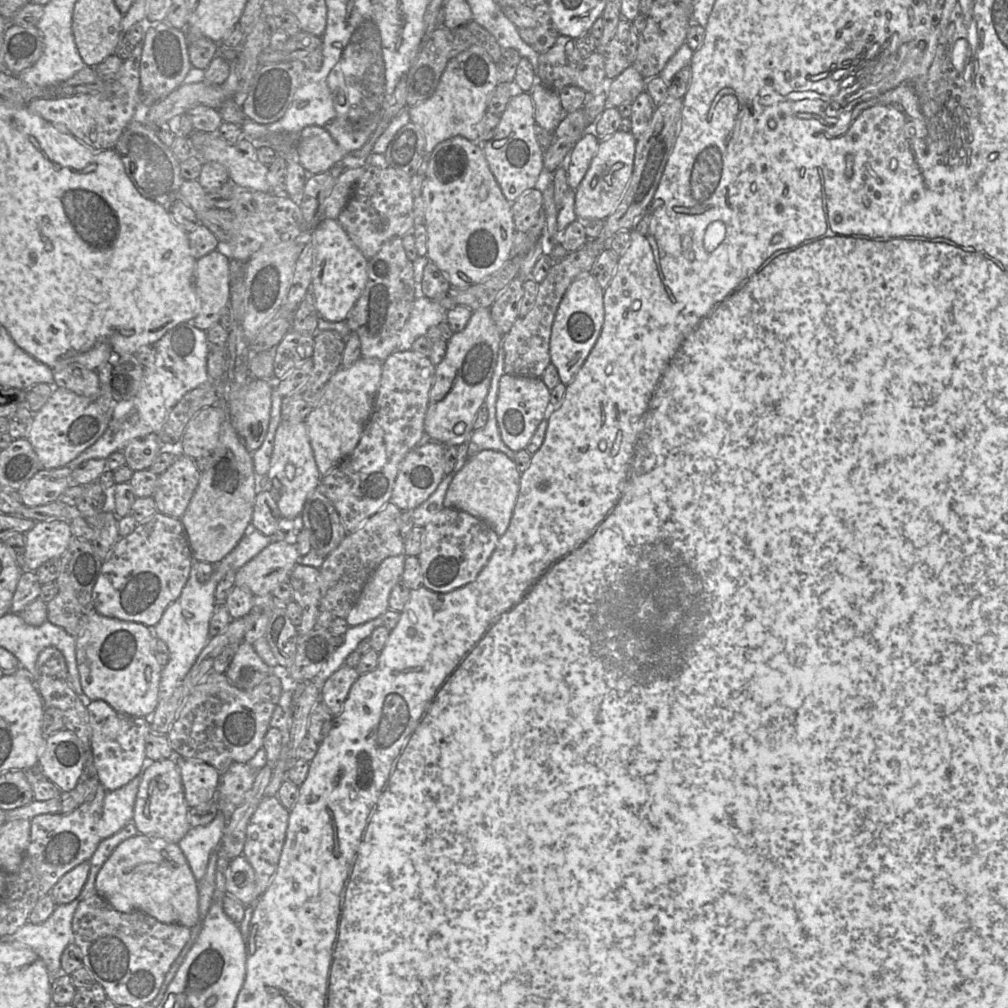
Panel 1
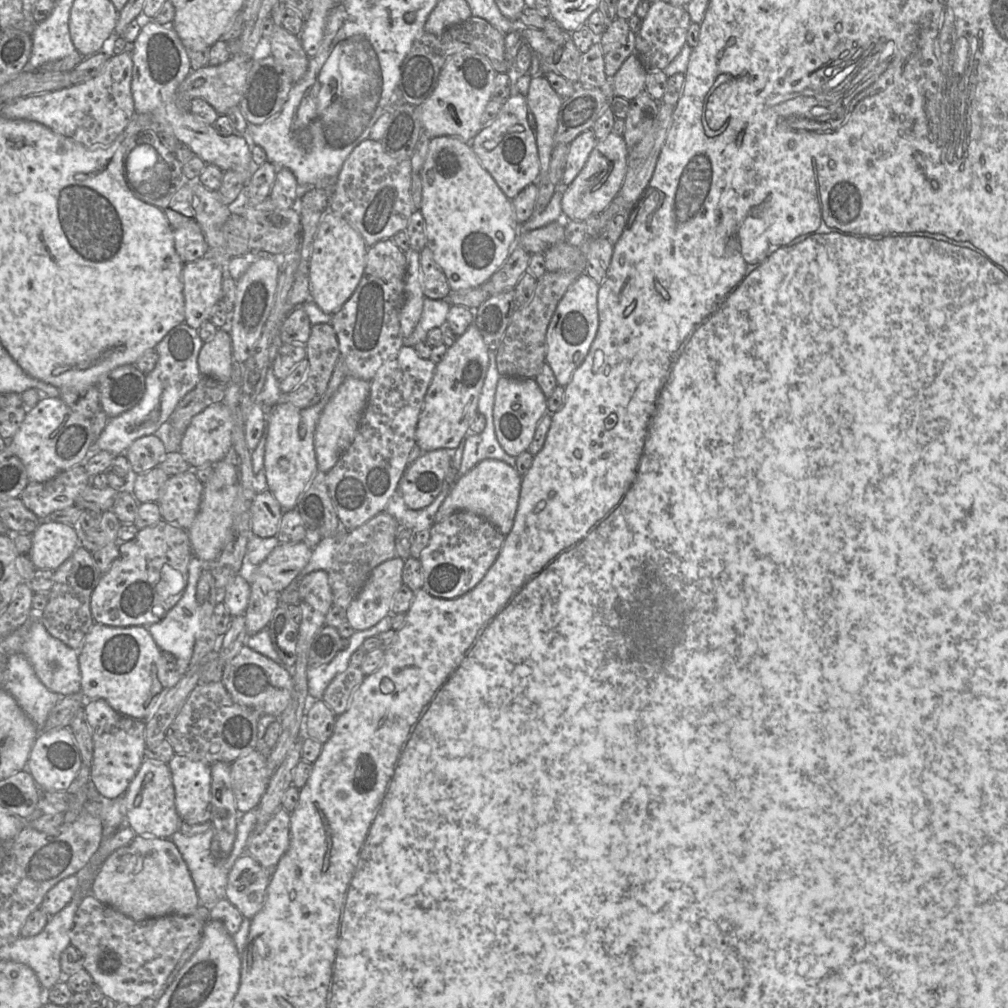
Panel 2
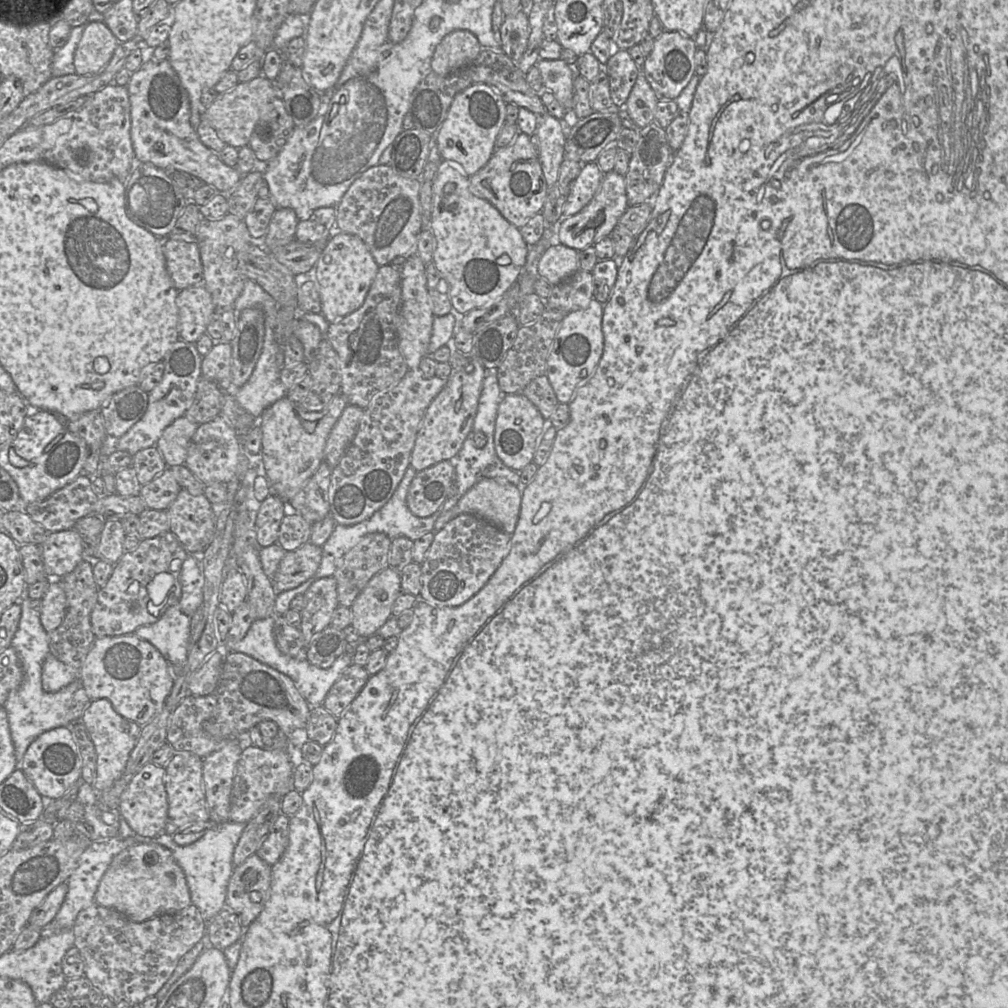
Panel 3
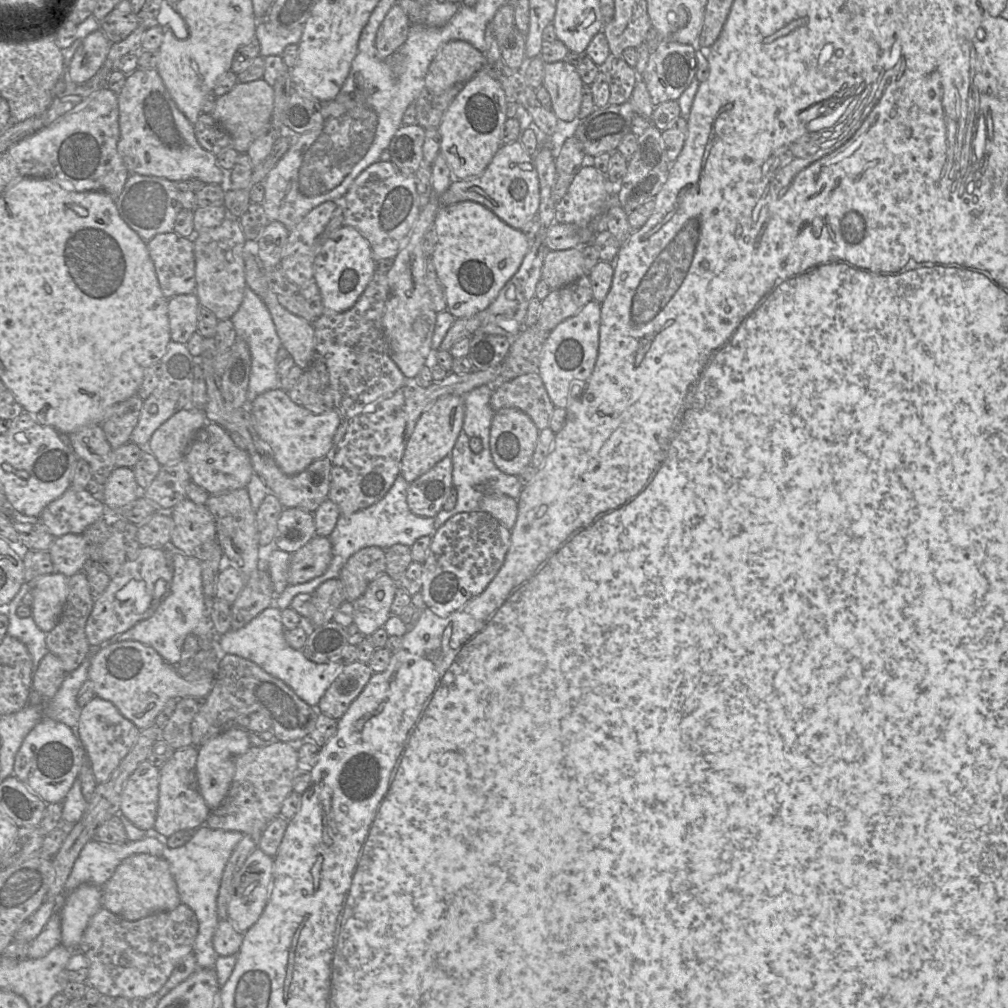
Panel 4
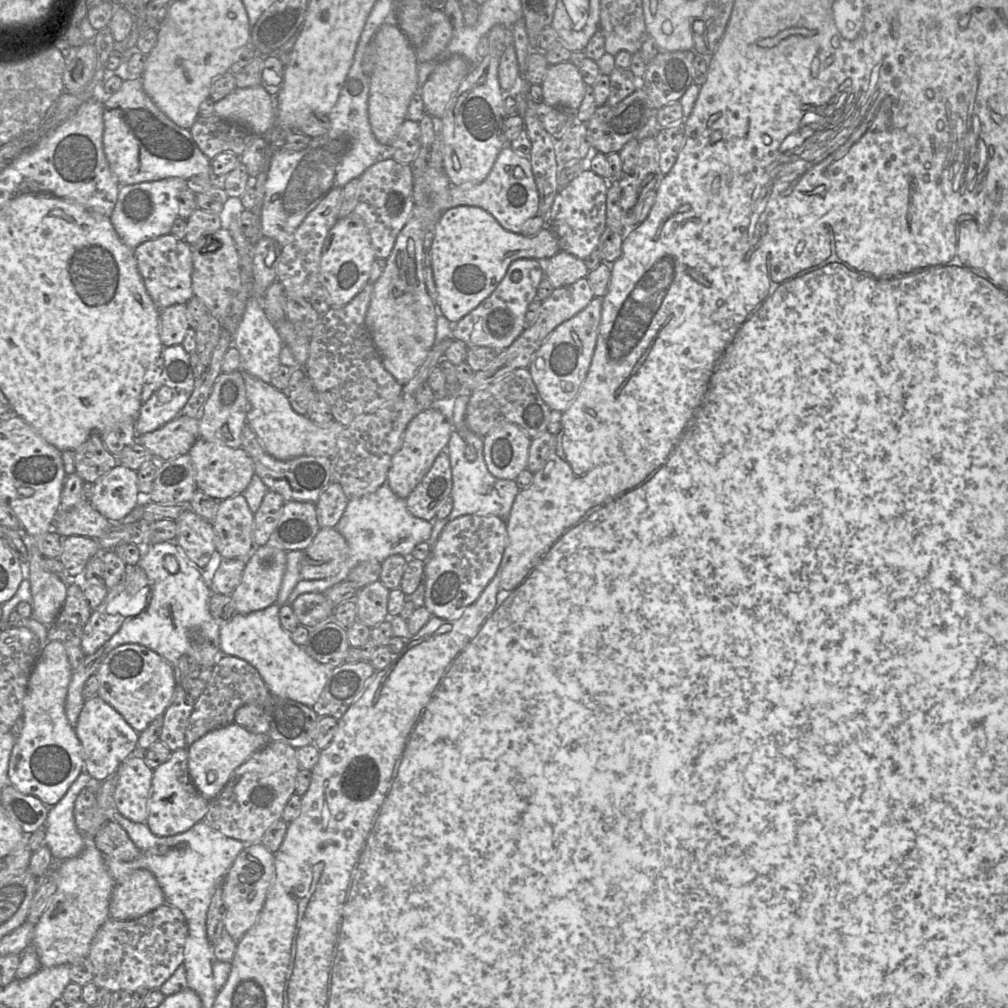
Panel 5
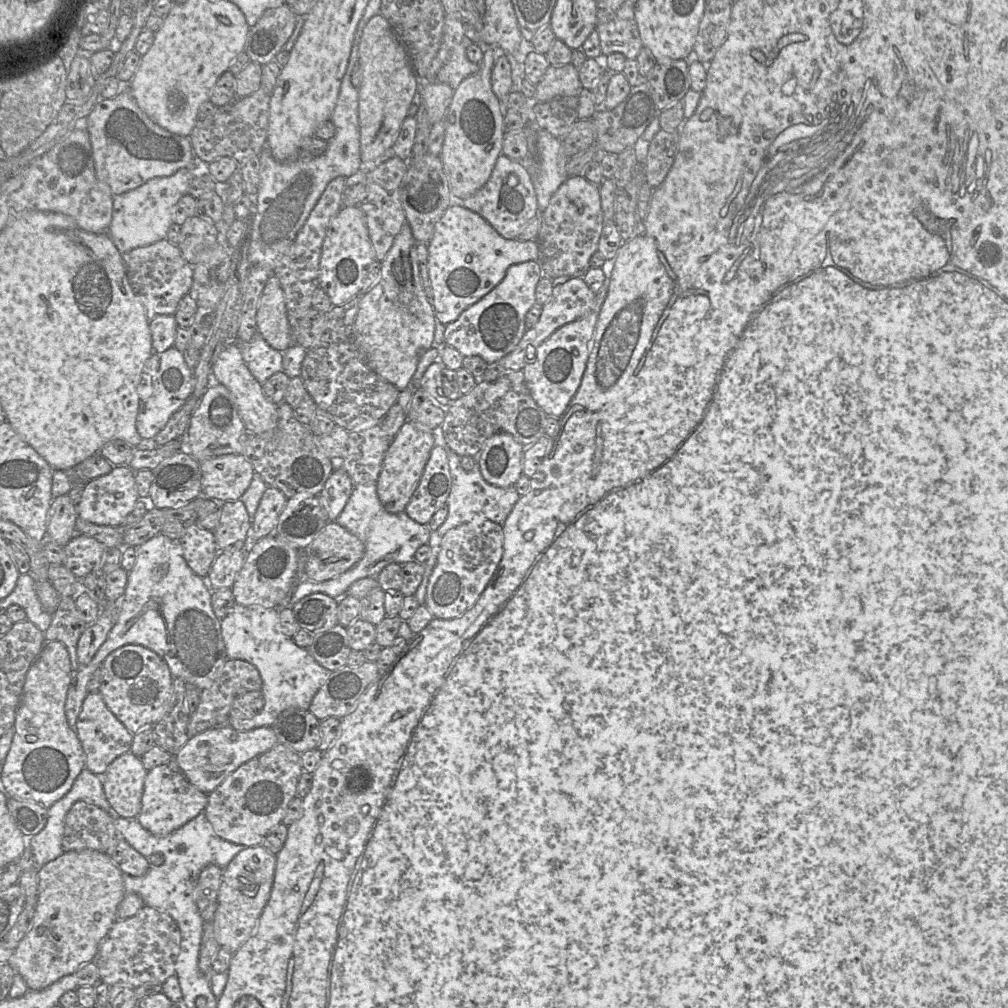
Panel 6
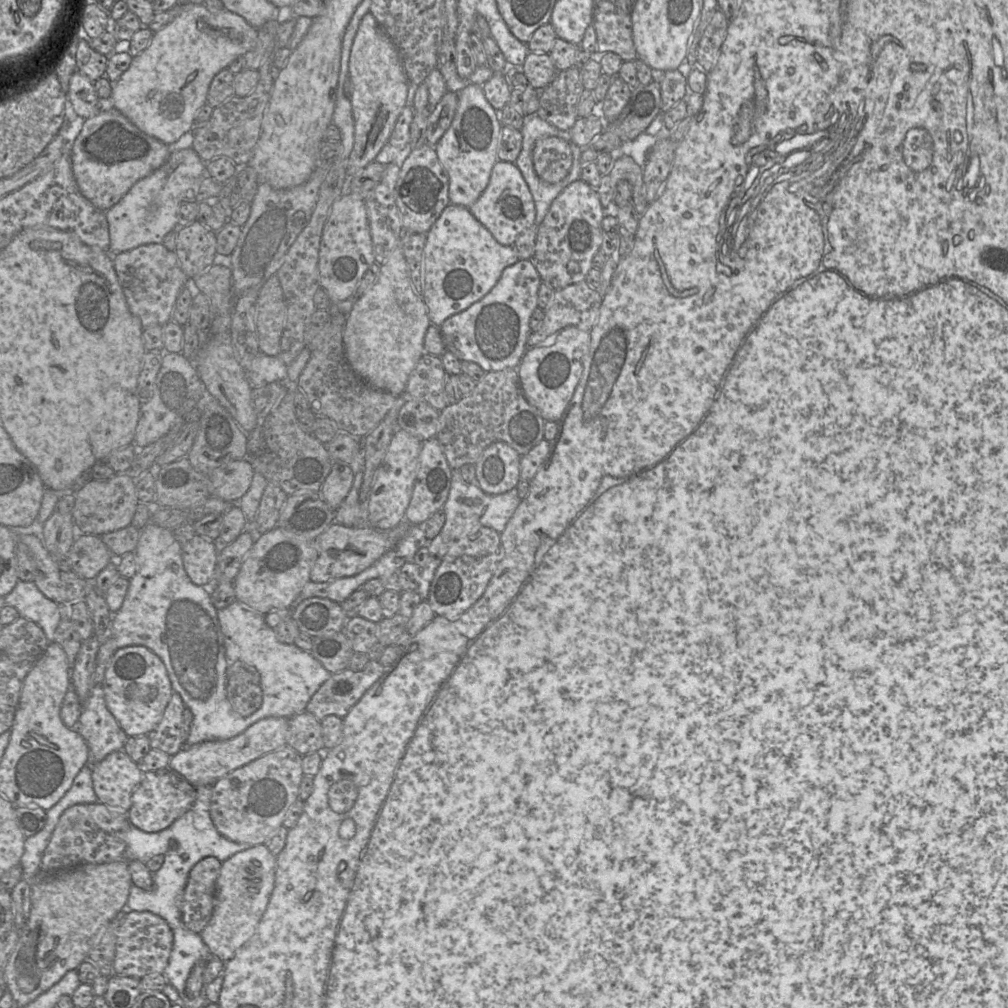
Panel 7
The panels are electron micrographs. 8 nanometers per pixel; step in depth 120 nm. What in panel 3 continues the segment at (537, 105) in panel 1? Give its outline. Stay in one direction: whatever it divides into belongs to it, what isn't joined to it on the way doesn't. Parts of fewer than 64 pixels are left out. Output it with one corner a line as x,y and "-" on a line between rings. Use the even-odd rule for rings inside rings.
540,59
536,66
541,73
543,86
554,94
566,113
574,111
573,67
562,59
-
547,111
546,114
537,116
535,133
540,142
538,158
546,184
551,188
558,182
559,169
564,160
565,137
561,123

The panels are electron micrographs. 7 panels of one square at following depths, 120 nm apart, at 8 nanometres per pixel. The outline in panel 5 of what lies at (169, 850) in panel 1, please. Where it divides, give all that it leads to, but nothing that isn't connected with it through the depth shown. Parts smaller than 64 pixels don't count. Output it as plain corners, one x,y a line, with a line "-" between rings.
145,869
132,872
122,883
117,883
109,904
110,917
116,920
132,920
141,917
166,903
165,895
154,875

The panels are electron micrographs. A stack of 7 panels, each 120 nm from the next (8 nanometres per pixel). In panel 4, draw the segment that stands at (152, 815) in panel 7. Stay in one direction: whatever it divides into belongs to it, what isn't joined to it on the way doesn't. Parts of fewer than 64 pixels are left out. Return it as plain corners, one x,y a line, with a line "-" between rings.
194,745
174,751
171,758
160,769
158,811
154,830
165,837
182,830
196,830
205,825
211,809
200,793
196,763
198,748

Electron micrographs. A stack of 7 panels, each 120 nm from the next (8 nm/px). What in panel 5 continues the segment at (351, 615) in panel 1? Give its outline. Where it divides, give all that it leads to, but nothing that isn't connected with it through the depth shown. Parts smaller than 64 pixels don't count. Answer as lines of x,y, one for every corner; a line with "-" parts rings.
376,581
360,589
355,597
357,621
373,628
389,618
388,597
390,590

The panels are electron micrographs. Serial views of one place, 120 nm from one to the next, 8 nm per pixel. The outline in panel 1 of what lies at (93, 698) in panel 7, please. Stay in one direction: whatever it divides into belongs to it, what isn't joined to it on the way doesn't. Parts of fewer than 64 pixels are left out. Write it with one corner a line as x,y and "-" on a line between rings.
102,700
91,701
86,709
99,783
107,792
115,791
141,775
145,768
145,742
150,733
150,717
131,717
118,713

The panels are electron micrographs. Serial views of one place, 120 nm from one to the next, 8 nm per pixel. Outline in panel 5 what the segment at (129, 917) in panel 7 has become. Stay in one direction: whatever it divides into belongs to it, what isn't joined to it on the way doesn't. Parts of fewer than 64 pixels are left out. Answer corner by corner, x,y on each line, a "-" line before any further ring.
168,903
132,920
109,918
96,933
88,958
94,966
93,981
98,988
111,992
125,990
134,993
139,989
158,990
183,965
188,924
182,911

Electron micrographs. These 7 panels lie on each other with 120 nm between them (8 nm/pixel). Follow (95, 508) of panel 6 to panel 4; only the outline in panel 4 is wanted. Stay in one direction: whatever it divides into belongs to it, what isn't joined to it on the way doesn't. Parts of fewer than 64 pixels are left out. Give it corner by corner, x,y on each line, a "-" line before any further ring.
115,467
103,485
101,500
113,512
128,505
140,494
133,468

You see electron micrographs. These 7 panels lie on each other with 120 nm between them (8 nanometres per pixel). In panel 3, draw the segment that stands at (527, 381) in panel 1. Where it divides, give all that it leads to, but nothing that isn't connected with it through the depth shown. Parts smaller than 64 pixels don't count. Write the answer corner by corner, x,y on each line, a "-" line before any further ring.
522,393
504,395
498,407
494,430
494,446
500,460
516,472
533,462
536,447
547,423
537,407

